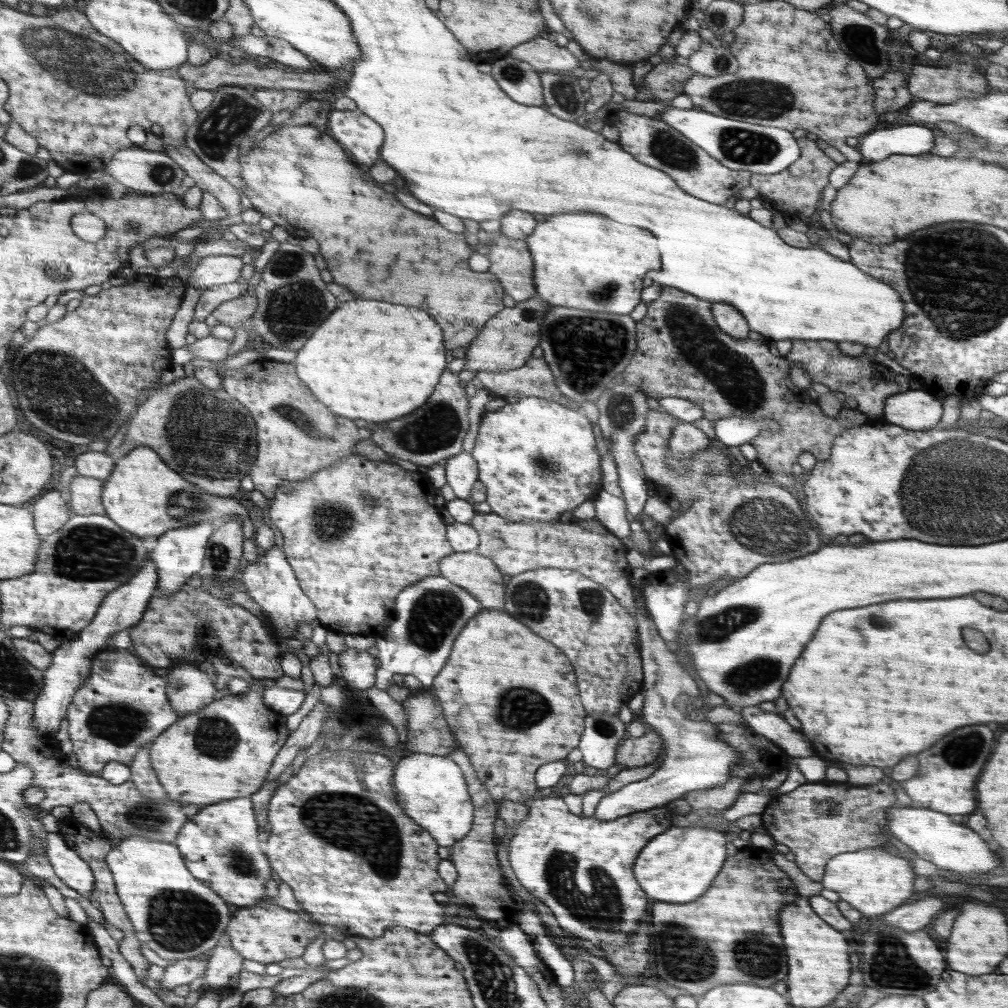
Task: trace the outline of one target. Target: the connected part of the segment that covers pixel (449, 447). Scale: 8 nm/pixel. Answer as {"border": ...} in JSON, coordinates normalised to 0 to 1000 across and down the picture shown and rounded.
{"border":[[[441,366],[437,373],[431,391],[423,397],[421,403],[413,407],[413,411],[383,418],[380,421],[367,420],[369,424],[368,437],[385,452],[399,454],[411,460],[428,463],[437,456],[442,456],[459,448],[459,438],[464,429],[465,393],[456,382],[454,372],[446,371]]]}

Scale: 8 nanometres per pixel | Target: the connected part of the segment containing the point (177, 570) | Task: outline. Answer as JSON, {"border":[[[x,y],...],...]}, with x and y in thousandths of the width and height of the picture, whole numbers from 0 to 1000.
{"border":[[[205,516],[194,520],[194,522],[185,522],[174,524],[155,534],[156,541],[148,549],[151,558],[155,559],[159,575],[154,589],[169,591],[175,589],[185,580],[185,575],[188,572],[195,571],[202,563],[203,549],[206,547],[207,534],[211,532],[216,520]]]}

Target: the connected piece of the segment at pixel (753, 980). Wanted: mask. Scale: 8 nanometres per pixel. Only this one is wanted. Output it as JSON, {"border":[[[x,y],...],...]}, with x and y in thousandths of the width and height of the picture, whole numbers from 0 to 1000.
{"border":[[[751,840],[735,842],[729,849],[721,851],[714,867],[708,871],[706,879],[696,891],[685,897],[665,899],[663,895],[651,895],[645,899],[645,938],[649,938],[649,958],[653,960],[655,970],[671,980],[683,982],[688,988],[696,988],[714,976],[738,974],[762,980],[774,972],[778,973],[782,966],[783,950],[774,929],[772,909],[779,897],[789,895],[791,888],[784,870],[764,854],[757,843]]]}

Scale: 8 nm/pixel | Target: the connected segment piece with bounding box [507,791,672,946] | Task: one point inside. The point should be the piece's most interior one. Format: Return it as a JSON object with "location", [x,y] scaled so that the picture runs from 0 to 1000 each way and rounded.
{"location":[576,861]}

